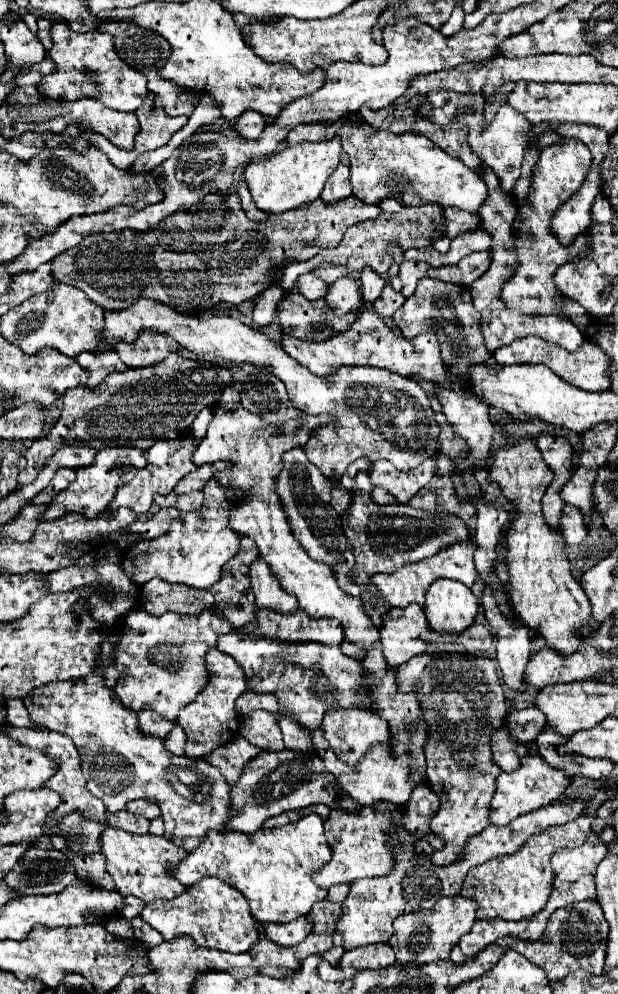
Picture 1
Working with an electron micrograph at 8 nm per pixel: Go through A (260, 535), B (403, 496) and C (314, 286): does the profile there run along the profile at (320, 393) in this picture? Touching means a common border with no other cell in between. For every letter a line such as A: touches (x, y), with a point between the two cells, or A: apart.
A: touches (322, 413)
B: touches (391, 463)
C: apart

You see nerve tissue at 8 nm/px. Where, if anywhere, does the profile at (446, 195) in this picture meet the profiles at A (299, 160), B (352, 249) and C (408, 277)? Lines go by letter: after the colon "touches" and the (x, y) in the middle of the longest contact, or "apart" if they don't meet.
A: touches (339, 139)
B: touches (425, 205)
C: apart

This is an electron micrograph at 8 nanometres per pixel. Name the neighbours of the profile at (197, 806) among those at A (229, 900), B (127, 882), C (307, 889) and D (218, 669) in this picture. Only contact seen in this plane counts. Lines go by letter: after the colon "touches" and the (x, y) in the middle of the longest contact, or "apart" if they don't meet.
A: apart
B: touches (174, 843)
C: touches (205, 838)
D: touches (194, 758)

